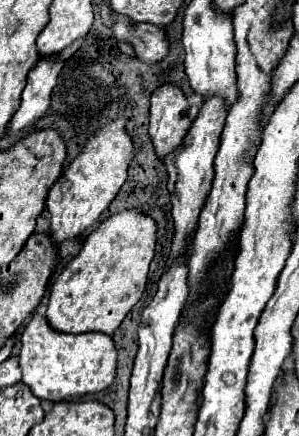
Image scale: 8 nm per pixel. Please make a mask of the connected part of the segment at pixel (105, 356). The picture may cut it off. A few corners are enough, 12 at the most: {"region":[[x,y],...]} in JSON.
{"region":[[35,314],[23,382],[41,400],[97,394],[117,350],[101,332],[63,334]]}

